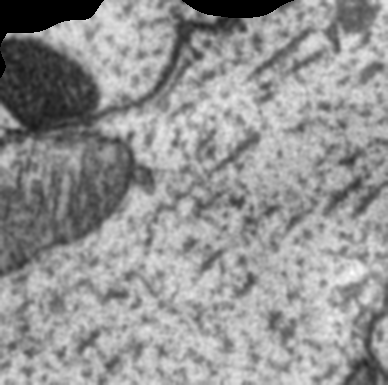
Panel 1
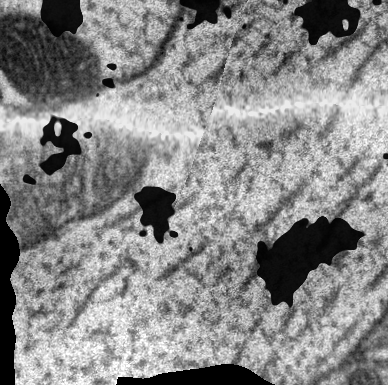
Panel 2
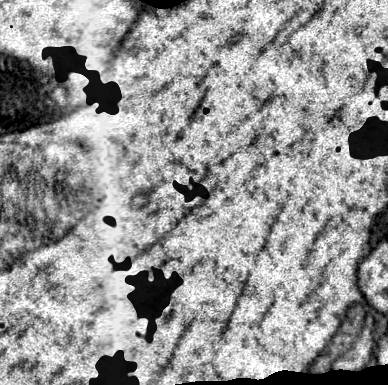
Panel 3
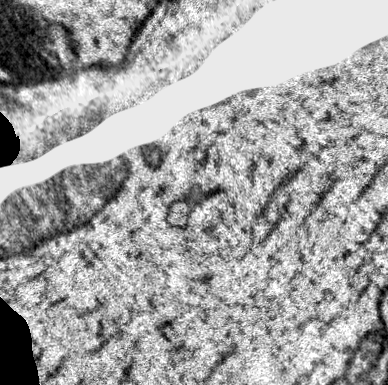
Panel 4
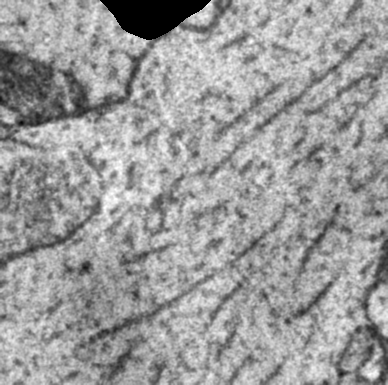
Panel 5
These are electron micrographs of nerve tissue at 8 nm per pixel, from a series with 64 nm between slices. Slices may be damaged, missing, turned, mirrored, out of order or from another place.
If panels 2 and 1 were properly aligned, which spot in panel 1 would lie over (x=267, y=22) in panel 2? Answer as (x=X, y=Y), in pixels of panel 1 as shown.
(x=258, y=79)

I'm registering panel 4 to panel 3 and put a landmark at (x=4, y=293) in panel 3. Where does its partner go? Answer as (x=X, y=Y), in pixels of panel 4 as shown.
(x=29, y=276)

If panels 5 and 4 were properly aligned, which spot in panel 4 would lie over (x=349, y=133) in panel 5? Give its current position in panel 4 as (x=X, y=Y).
(x=374, y=134)

